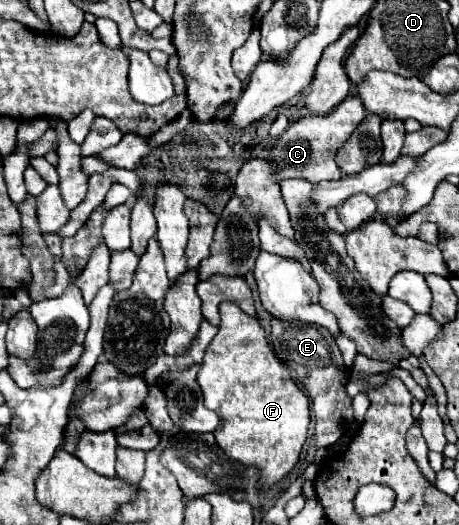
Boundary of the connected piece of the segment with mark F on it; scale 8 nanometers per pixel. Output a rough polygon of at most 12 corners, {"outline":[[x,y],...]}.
{"outline":[[222,302],[198,372],[218,446],[262,468],[300,458],[310,402],[264,328]]}

